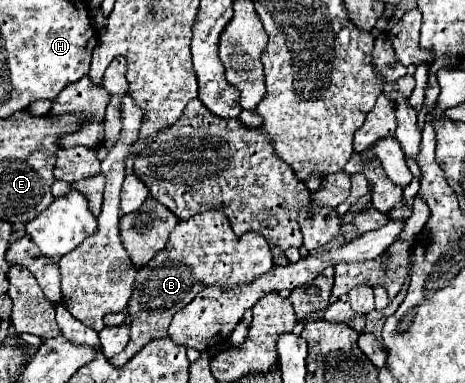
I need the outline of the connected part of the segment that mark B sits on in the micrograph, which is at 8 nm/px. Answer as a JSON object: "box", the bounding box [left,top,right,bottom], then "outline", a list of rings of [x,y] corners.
{"box":[108,211,272,367],"outline":[[[204,211],[188,221],[180,221],[166,243],[166,247],[152,257],[136,275],[134,293],[128,303],[130,313],[130,343],[120,355],[114,355],[108,363],[114,367],[124,367],[148,341],[166,337],[172,317],[194,299],[208,285],[220,285],[224,289],[246,285],[256,277],[272,269],[270,245],[260,233],[244,233],[238,237],[232,233],[228,217],[218,211]]]}

